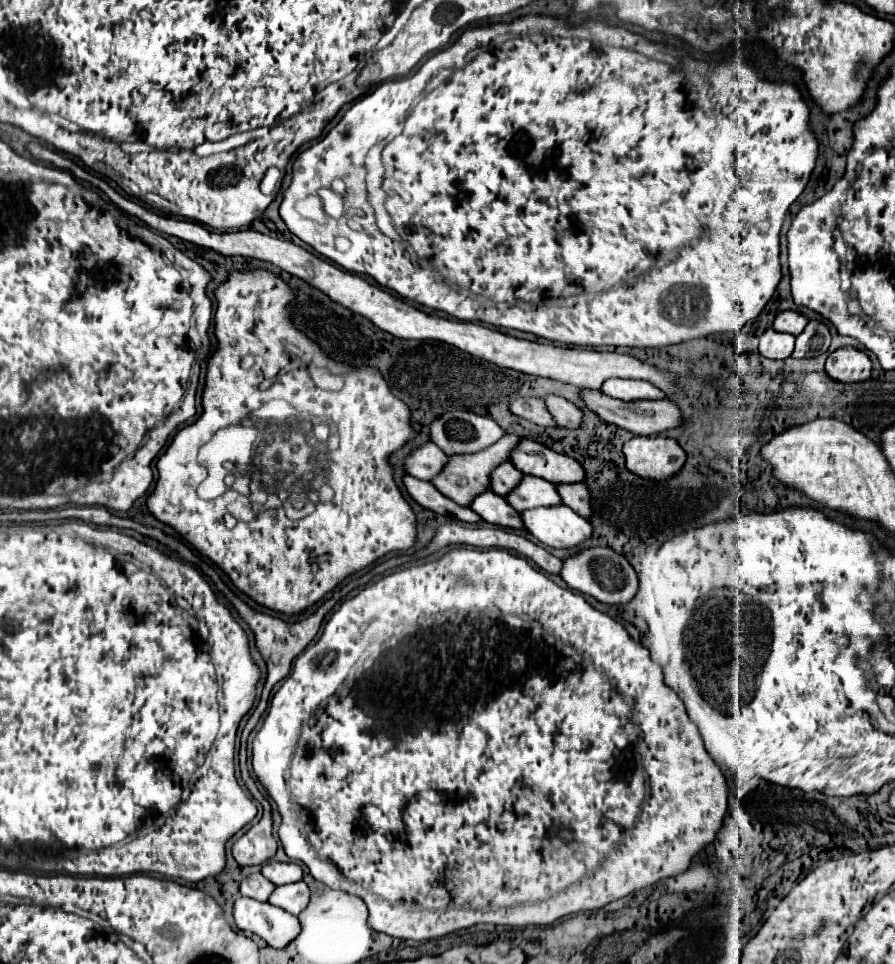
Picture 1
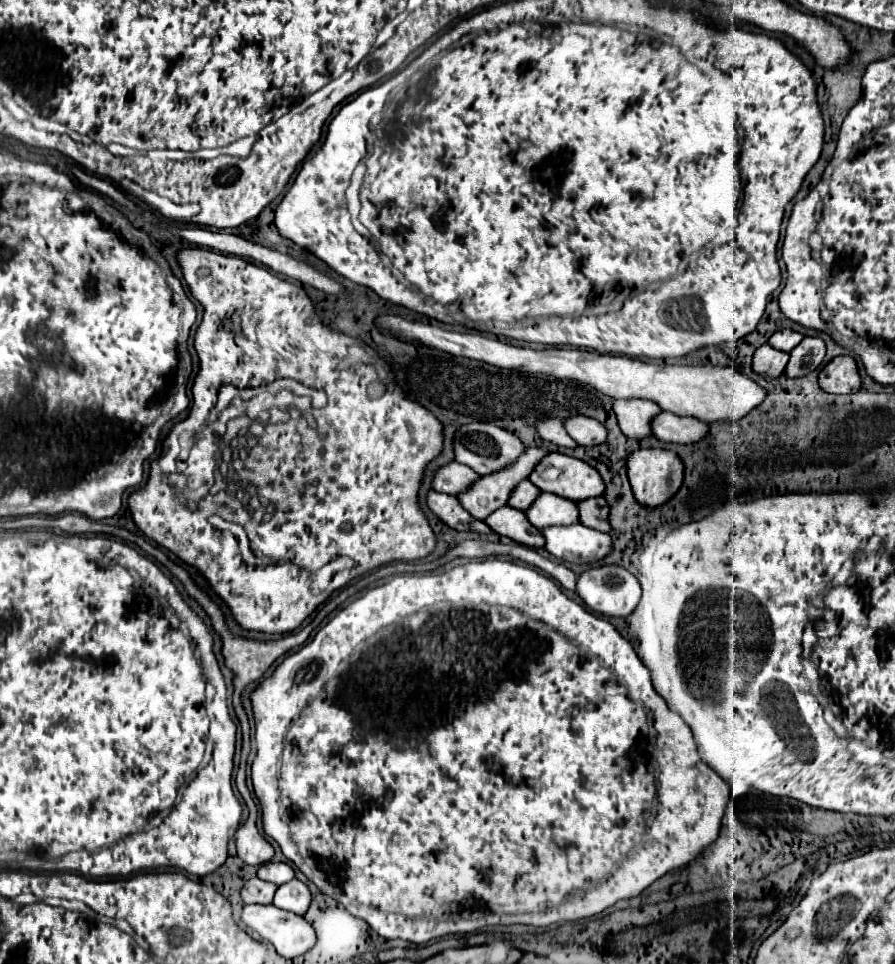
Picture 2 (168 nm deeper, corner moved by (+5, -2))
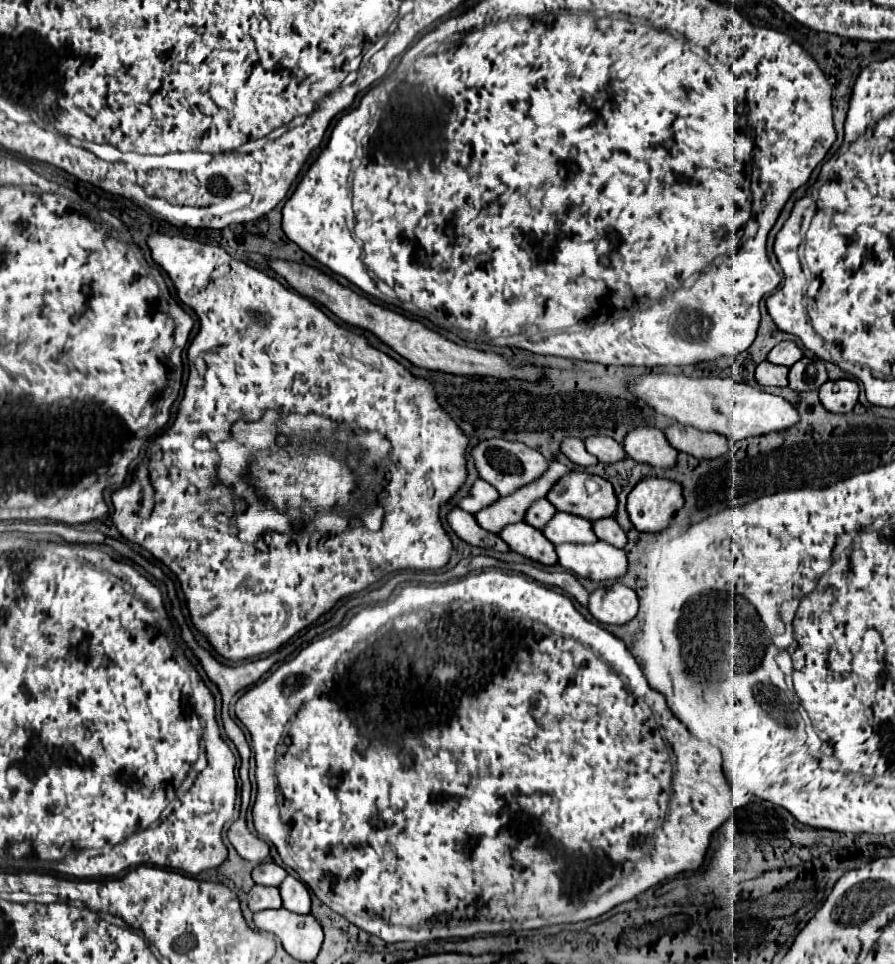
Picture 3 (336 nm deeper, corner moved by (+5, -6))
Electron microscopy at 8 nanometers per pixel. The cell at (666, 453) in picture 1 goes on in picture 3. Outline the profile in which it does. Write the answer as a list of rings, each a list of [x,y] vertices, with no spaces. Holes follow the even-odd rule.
[[[657,476],[641,478],[627,498],[629,518],[641,532],[659,532],[667,528],[681,506],[683,494],[679,482]]]

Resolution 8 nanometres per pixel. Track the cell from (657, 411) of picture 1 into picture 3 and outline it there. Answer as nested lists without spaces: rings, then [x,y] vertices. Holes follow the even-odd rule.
[[[683,424],[667,426],[665,438],[675,450],[695,458],[717,458],[729,450],[729,438],[723,438],[723,434],[709,434]]]

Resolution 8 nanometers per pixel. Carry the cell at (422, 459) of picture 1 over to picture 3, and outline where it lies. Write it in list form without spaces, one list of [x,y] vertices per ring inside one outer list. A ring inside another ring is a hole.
[[[479,478],[479,480],[473,482],[471,494],[459,500],[459,508],[463,508],[465,512],[475,514],[475,512],[479,512],[479,508],[489,506],[491,502],[495,502],[495,498],[499,498],[499,492],[489,482],[483,482]]]

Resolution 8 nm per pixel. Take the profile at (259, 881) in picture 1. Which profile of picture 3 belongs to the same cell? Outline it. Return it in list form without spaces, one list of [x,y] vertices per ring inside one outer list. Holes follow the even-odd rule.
[[[255,884],[247,894],[247,904],[249,904],[251,912],[259,912],[259,910],[267,910],[267,908],[281,908],[281,896],[279,896],[277,888],[267,888],[267,886]]]

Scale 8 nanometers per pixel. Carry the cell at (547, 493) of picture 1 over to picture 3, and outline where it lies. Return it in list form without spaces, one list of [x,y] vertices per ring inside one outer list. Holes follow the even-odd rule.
[[[555,512],[555,516],[545,524],[543,534],[553,542],[595,542],[591,522],[567,512]]]

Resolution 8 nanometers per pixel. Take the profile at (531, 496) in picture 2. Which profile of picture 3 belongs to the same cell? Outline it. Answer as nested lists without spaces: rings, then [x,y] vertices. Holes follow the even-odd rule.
[[[541,498],[539,502],[535,500],[535,504],[529,506],[529,510],[527,510],[527,514],[525,514],[525,522],[529,522],[533,528],[541,530],[555,512],[557,512],[557,510],[555,510],[545,498]]]

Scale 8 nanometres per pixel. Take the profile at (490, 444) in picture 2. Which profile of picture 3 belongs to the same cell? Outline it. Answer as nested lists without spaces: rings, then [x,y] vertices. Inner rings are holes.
[[[489,438],[481,440],[477,446],[473,446],[471,456],[475,460],[475,468],[483,480],[487,480],[501,496],[511,494],[511,490],[517,490],[519,486],[525,486],[527,482],[533,482],[547,470],[547,460],[533,448],[521,444],[521,442],[509,442],[503,438]]]

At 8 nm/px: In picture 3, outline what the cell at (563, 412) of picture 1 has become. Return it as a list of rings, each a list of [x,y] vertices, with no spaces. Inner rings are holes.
[[[589,436],[583,440],[589,454],[593,454],[599,462],[617,462],[619,458],[625,458],[625,450],[621,444],[617,444],[609,436]]]

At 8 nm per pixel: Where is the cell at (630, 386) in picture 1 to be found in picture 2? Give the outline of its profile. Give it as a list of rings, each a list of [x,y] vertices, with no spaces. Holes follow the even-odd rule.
[[[613,400],[613,410],[619,420],[619,428],[625,436],[653,436],[651,422],[661,412],[661,408],[651,400]]]

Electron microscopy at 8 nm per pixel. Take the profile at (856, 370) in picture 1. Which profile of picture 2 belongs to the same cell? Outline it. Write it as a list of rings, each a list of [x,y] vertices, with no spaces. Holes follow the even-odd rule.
[[[851,356],[833,358],[819,372],[819,386],[829,394],[853,394],[861,388],[861,378],[857,364]]]

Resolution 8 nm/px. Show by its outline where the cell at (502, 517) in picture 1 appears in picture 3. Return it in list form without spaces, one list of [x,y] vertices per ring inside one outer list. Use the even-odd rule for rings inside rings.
[[[515,522],[515,524],[507,524],[499,536],[509,544],[509,548],[525,558],[531,558],[535,562],[541,564],[555,564],[557,562],[557,554],[555,554],[555,546],[543,538],[543,532],[529,526],[527,522]]]

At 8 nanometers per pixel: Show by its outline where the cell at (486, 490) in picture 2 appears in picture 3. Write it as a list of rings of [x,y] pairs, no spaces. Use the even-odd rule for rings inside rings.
[[[553,460],[549,464],[547,472],[541,478],[537,478],[537,480],[521,486],[519,490],[515,490],[515,492],[511,492],[507,496],[499,496],[493,504],[489,504],[487,508],[483,508],[477,514],[473,514],[475,520],[477,520],[477,524],[481,528],[485,528],[487,532],[499,534],[499,530],[503,526],[513,524],[513,522],[521,522],[523,516],[525,516],[525,512],[527,512],[527,508],[531,506],[531,502],[535,502],[537,498],[543,498],[547,494],[547,490],[567,470],[569,470],[567,466],[563,466],[563,464],[559,464],[559,462]]]

